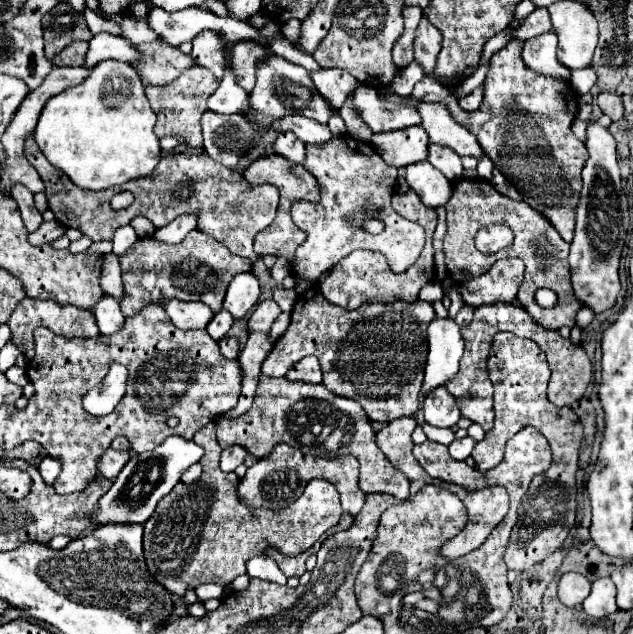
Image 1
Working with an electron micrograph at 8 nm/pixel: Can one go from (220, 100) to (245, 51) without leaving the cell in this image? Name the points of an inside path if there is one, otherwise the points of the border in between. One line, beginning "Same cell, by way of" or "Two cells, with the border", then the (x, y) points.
Two cells, with the border (228, 66), (232, 69), (232, 74), (235, 76), (236, 82), (242, 88), (244, 88), (246, 92), (249, 93)

